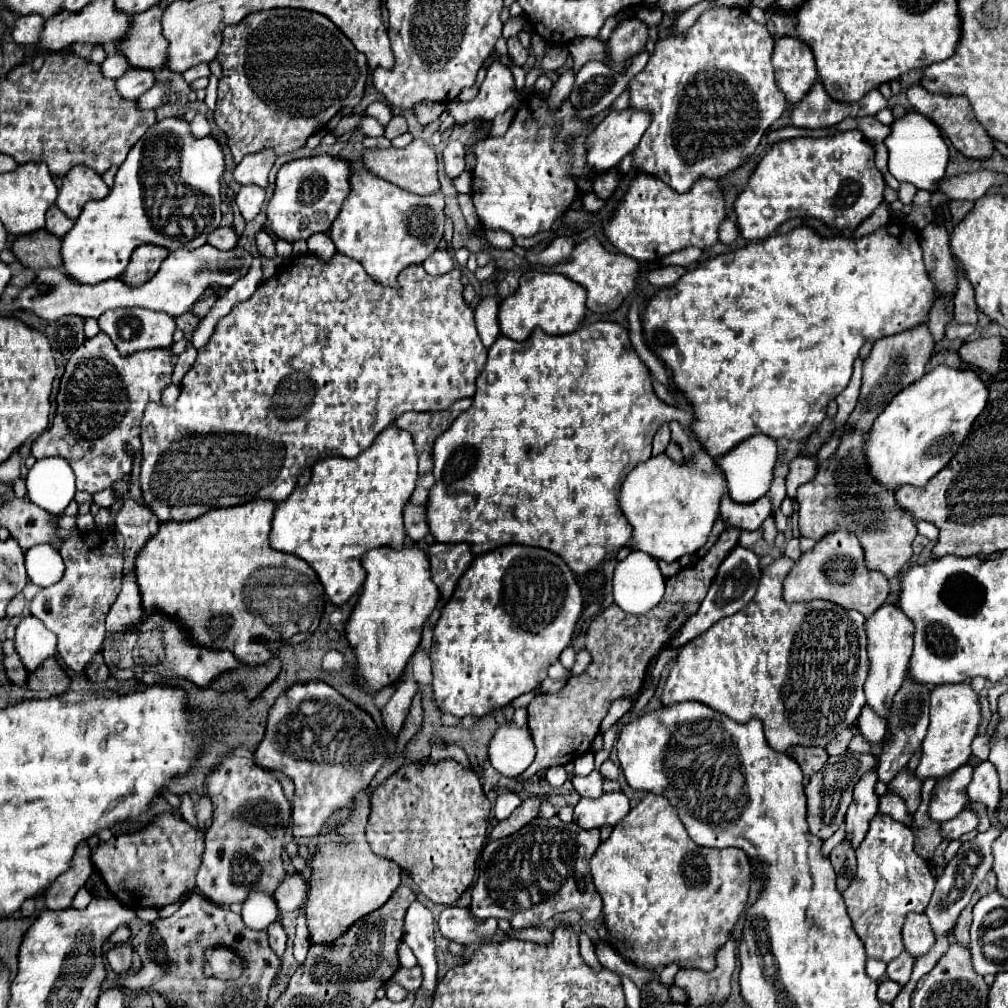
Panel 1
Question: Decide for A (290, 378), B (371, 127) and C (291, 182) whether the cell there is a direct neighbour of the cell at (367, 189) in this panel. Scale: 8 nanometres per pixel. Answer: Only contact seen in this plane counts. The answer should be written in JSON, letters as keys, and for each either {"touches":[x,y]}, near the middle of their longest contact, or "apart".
{"A":{"touches":[371,274]},"B":"apart","C":{"touches":[344,200]}}

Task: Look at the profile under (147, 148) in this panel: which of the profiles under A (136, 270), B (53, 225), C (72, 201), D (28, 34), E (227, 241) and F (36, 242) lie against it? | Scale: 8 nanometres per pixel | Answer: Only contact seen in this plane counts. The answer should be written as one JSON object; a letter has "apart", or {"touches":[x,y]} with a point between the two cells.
{"A":{"touches":[139,246]},"B":{"touches":[69,228]},"C":{"touches":[91,200]},"D":"apart","E":{"touches":[212,233]},"F":{"touches":[61,253]}}

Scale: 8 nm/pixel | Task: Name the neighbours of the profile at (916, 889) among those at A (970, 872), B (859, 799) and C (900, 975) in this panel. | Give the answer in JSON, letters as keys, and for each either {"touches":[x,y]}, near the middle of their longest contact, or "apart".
{"A":{"touches":[931,894]},"B":{"touches":[867,830]},"C":{"touches":[896,957]}}

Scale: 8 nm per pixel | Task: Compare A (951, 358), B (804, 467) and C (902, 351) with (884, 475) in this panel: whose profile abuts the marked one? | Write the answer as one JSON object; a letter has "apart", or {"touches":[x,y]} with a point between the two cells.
{"A":{"touches":[945,365]},"B":"apart","C":{"touches":[871,430]}}

